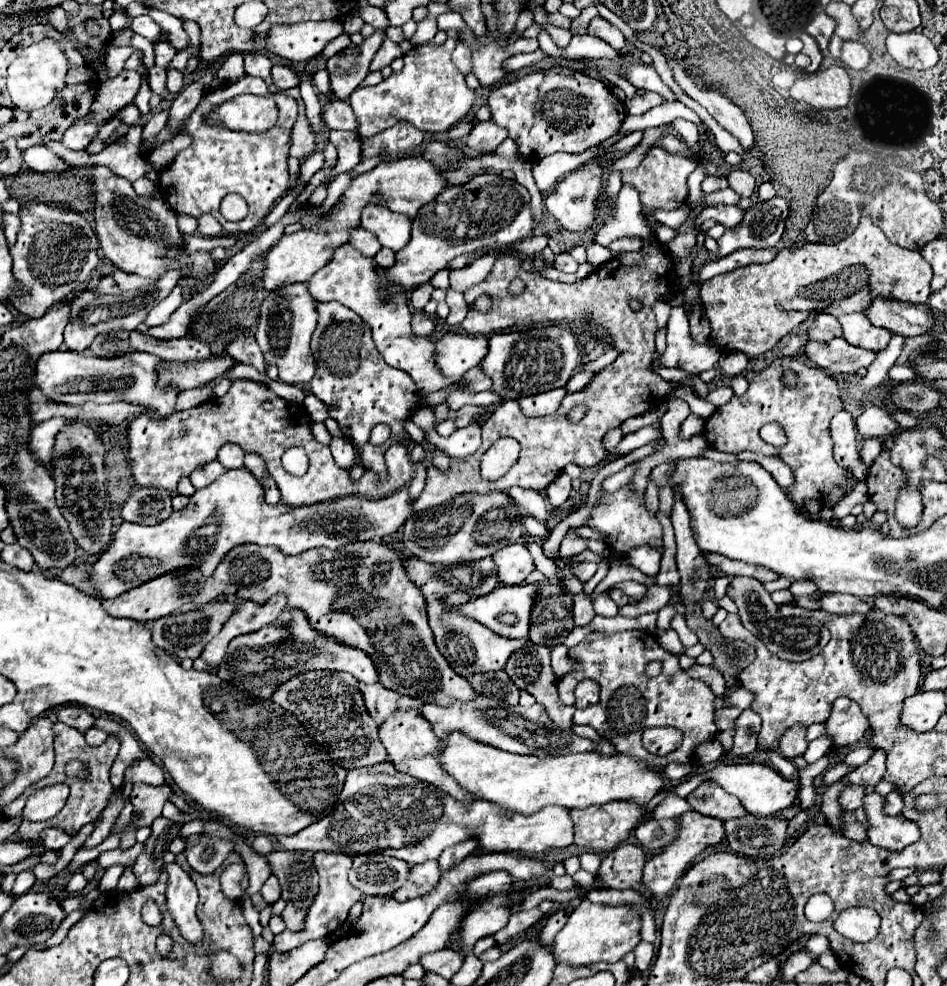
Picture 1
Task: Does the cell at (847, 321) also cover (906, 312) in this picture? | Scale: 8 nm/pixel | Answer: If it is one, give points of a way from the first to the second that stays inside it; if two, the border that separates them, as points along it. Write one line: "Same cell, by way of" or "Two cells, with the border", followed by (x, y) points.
Two cells, with the border (864, 312), (864, 315), (866, 315), (872, 325), (879, 328), (883, 327), (892, 334)

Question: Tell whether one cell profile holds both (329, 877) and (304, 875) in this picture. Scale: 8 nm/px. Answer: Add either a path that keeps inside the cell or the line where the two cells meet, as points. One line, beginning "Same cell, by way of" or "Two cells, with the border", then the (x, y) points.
Two cells, with the border (286, 930), (294, 933), (304, 930), (308, 909), (313, 905), (314, 899), (318, 894), (319, 875), (314, 865), (313, 854)

